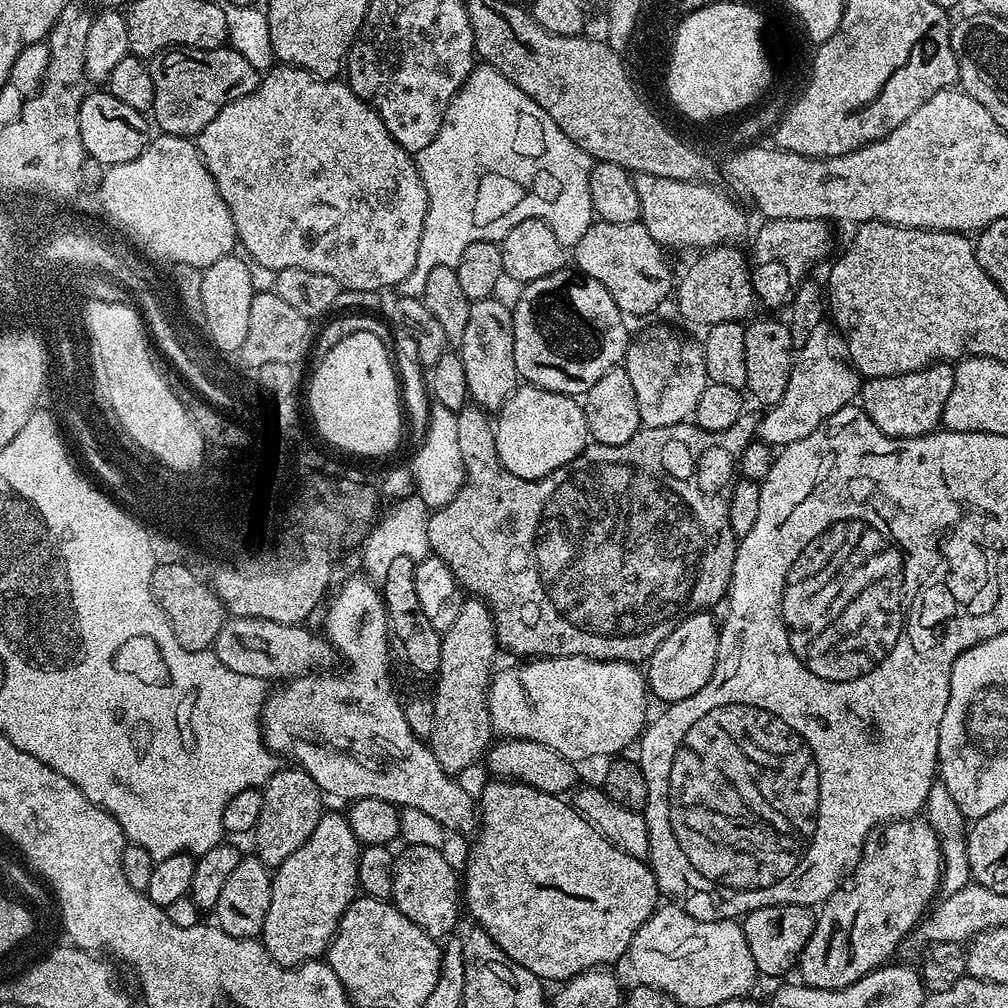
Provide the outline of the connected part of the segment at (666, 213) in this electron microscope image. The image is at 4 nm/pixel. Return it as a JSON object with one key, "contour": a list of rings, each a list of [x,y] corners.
{"contour":[[[641,172],[635,173],[633,184],[638,192],[640,220],[646,230],[650,230],[650,238],[669,249],[692,247],[709,250],[728,246],[748,228],[743,210],[731,200],[731,195],[728,197],[719,192],[719,187],[695,180],[658,178],[654,174]]]}

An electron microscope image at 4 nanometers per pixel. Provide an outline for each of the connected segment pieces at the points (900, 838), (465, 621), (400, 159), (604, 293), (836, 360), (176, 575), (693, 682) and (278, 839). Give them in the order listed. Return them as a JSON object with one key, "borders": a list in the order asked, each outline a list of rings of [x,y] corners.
{"borders":[[[[909,818],[907,820],[893,820],[885,823],[883,826],[877,827],[869,834],[867,840],[865,840],[860,861],[857,862],[855,868],[852,869],[850,878],[845,879],[840,887],[837,888],[823,904],[819,905],[814,934],[810,934],[810,942],[806,942],[806,946],[802,950],[798,961],[799,979],[807,984],[809,988],[845,988],[854,982],[858,982],[863,976],[870,975],[874,969],[889,963],[889,961],[895,957],[892,955],[895,954],[896,947],[898,947],[903,940],[906,940],[909,933],[924,920],[930,905],[937,899],[938,893],[940,892],[940,865],[940,839],[937,838],[931,825],[928,824],[927,819]]],[[[479,598],[465,599],[458,620],[443,633],[440,642],[440,667],[435,677],[436,696],[431,697],[434,706],[434,730],[426,741],[434,758],[438,758],[438,766],[442,766],[448,776],[459,777],[460,772],[466,771],[479,756],[481,759],[493,743],[494,729],[488,713],[488,685],[494,675],[492,659],[495,658],[496,652],[498,653],[496,624],[492,620],[492,612],[487,603]]],[[[291,64],[273,66],[263,73],[260,84],[254,91],[222,106],[222,110],[214,114],[214,122],[206,122],[206,126],[194,138],[194,143],[218,186],[218,194],[222,194],[222,202],[226,202],[230,210],[239,247],[244,247],[251,260],[262,262],[262,266],[271,268],[273,273],[286,270],[290,266],[298,266],[298,270],[330,274],[330,278],[334,278],[334,282],[338,282],[341,289],[376,294],[379,293],[379,288],[395,289],[416,269],[418,246],[422,242],[422,230],[428,209],[428,195],[420,177],[420,169],[416,166],[413,153],[394,142],[382,118],[378,118],[376,111],[366,102],[362,102],[362,98],[358,98],[358,94],[354,94],[354,90],[347,83],[336,78],[321,80],[304,68],[293,68]]],[[[561,270],[546,278],[538,278],[519,289],[520,297],[512,308],[514,366],[517,377],[523,383],[580,398],[590,390],[590,386],[594,386],[594,382],[598,382],[598,378],[602,378],[602,374],[606,374],[606,370],[617,367],[623,361],[630,335],[624,329],[625,313],[620,311],[614,298],[610,298],[610,290],[579,270],[568,271]]],[[[821,323],[813,329],[806,344],[795,353],[792,369],[790,370],[790,382],[786,394],[780,399],[780,403],[769,407],[768,412],[758,420],[758,436],[766,444],[771,444],[773,449],[779,450],[785,448],[787,444],[798,442],[802,438],[806,438],[806,434],[814,434],[814,430],[818,430],[818,426],[822,422],[826,422],[826,418],[830,418],[830,414],[834,414],[838,410],[849,407],[857,399],[862,383],[862,377],[851,363],[846,362],[843,355],[836,353],[836,348],[832,345],[832,336],[828,333],[828,324]]],[[[184,562],[157,563],[152,575],[152,592],[156,595],[156,604],[166,614],[174,630],[174,638],[186,650],[206,651],[218,638],[226,619],[226,609],[219,596],[208,588],[187,568]]],[[[711,611],[696,612],[687,616],[678,627],[669,634],[666,642],[658,646],[646,661],[646,683],[653,697],[664,700],[665,705],[682,702],[682,698],[690,698],[690,694],[698,694],[706,682],[710,682],[710,674],[714,674],[714,666],[718,662],[718,646],[720,645],[720,628],[718,620],[712,617]]],[[[299,766],[292,768],[277,767],[276,773],[265,782],[262,789],[262,814],[258,814],[258,822],[254,829],[256,848],[254,855],[270,870],[279,868],[310,834],[314,834],[314,826],[318,826],[321,816],[326,811],[325,797],[320,787]]]]}

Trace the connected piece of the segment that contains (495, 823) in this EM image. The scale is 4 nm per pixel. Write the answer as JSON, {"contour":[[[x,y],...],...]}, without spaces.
{"contour":[[[496,778],[478,792],[478,831],[475,833],[476,841],[468,852],[468,865],[462,868],[462,900],[466,905],[466,912],[476,919],[475,923],[484,929],[490,939],[504,951],[518,966],[530,970],[530,974],[539,976],[541,981],[557,980],[563,982],[577,976],[579,972],[599,969],[601,966],[612,966],[616,959],[623,957],[628,951],[634,934],[652,916],[658,907],[658,901],[662,893],[656,885],[656,879],[651,867],[645,861],[634,858],[618,846],[614,846],[582,814],[578,814],[567,799],[559,796],[551,796],[542,790],[538,790],[529,784],[522,784],[514,780]]]}

